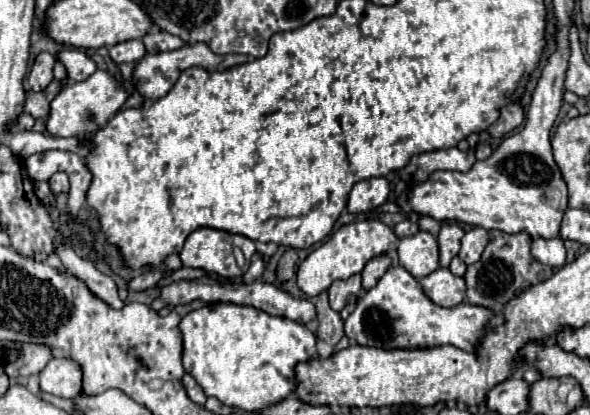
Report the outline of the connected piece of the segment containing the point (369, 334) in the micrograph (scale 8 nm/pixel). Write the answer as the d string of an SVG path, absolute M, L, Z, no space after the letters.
M398 265L390 267L378 285L366 291L366 295L358 301L354 313L346 319L346 335L354 337L360 345L382 349L454 345L464 351L474 351L488 319L490 311L486 307L460 303L456 307L444 309L432 303L422 291L420 281Z

